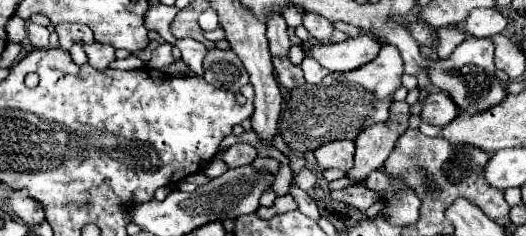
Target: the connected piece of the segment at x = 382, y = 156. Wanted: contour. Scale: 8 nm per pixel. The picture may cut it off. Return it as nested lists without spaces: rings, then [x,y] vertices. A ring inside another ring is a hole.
[[[393,101],[385,123],[375,123],[359,133],[355,139],[355,165],[347,171],[347,179],[363,181],[373,169],[381,169],[397,139],[409,129],[409,117],[411,107],[405,101]]]

